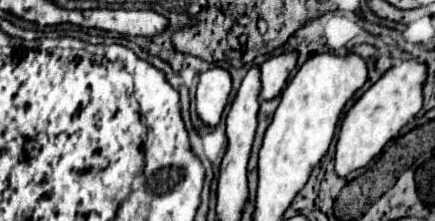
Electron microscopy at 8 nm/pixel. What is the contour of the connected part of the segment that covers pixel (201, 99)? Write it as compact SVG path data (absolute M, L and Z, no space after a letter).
M213 67L199 75L197 113L205 125L217 125L231 93L231 75L223 67Z

